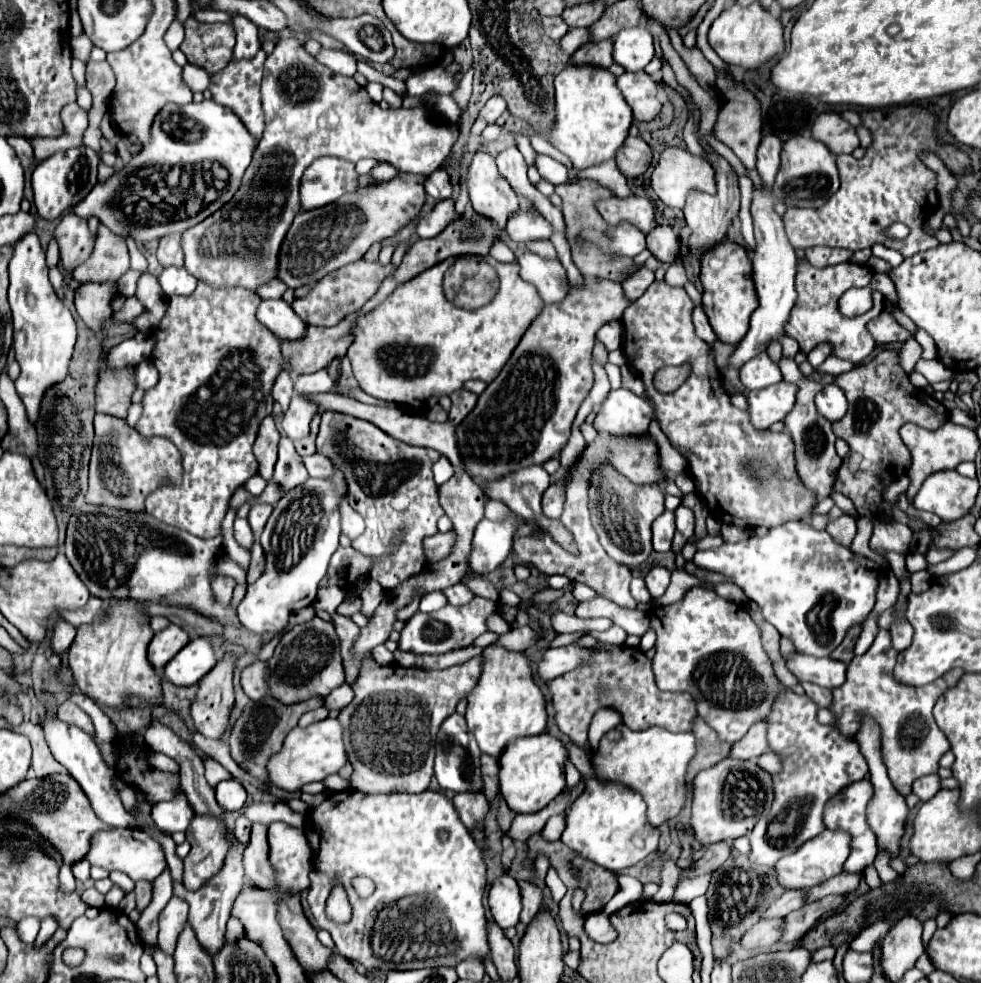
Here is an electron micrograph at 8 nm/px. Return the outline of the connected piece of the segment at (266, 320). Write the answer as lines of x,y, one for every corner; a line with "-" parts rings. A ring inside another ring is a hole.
272,298
262,300
258,310
256,310
256,318
274,336
286,338
286,340
302,338
304,330
306,330
306,324
302,320
298,320
298,314
282,298
278,298
278,300
272,300

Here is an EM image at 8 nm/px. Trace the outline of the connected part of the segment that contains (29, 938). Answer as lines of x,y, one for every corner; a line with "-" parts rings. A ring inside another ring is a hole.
26,918
26,920
22,920
18,926
16,926
16,930
18,930
18,936
24,940
24,942
28,942
28,944
32,944
34,940
36,940
36,934
38,934
38,920
36,918

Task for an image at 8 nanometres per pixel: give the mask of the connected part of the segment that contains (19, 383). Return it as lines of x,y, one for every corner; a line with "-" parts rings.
28,232
14,244
14,252
10,258
8,300
14,318
16,360
22,368
16,380
16,392
26,406
28,418
36,422
44,390
66,378
72,348
76,342
76,324
70,310
60,302
48,280
44,250
36,232

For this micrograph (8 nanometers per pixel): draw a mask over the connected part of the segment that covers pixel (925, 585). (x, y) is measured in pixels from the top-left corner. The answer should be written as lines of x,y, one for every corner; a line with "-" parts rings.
926,570
911,574
911,591
915,594
925,592
930,588
932,579

